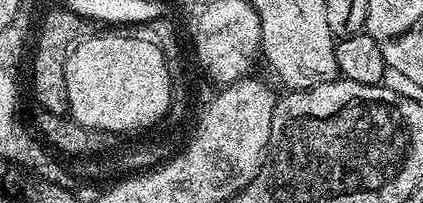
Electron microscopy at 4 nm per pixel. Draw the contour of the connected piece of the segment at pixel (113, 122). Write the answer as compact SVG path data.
M96 34L79 42L66 61L69 117L88 129L102 131L109 126L122 130L122 126L146 126L146 122L154 122L154 118L162 114L162 106L166 106L164 72L168 62L163 47L154 42L141 42L130 34Z

